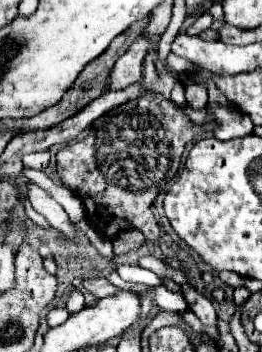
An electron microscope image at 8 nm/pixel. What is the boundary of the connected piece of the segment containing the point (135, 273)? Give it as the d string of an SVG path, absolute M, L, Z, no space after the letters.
M121 265L116 269L121 279L146 286L161 286L160 278L152 271L137 265Z

